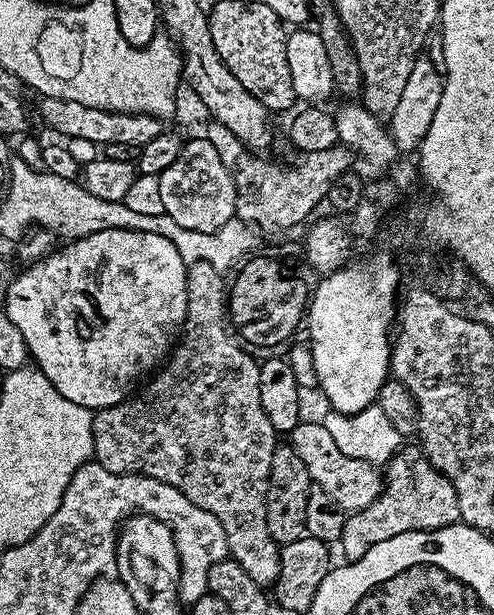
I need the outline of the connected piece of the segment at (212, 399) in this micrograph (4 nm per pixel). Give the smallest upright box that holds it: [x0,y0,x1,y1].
[92,261,281,589]

